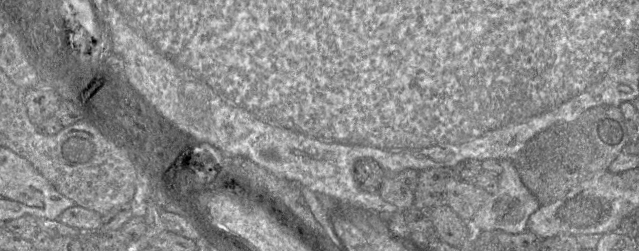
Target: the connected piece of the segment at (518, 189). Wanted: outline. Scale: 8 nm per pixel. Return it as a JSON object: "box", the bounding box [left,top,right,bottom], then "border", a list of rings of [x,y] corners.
{"box":[470,160,541,234],"border":[[[511,160],[501,161],[503,168],[499,175],[496,192],[489,193],[486,203],[476,212],[470,221],[474,231],[503,231],[508,234],[519,234],[527,230],[529,217],[541,206],[536,197],[523,184]]]}

